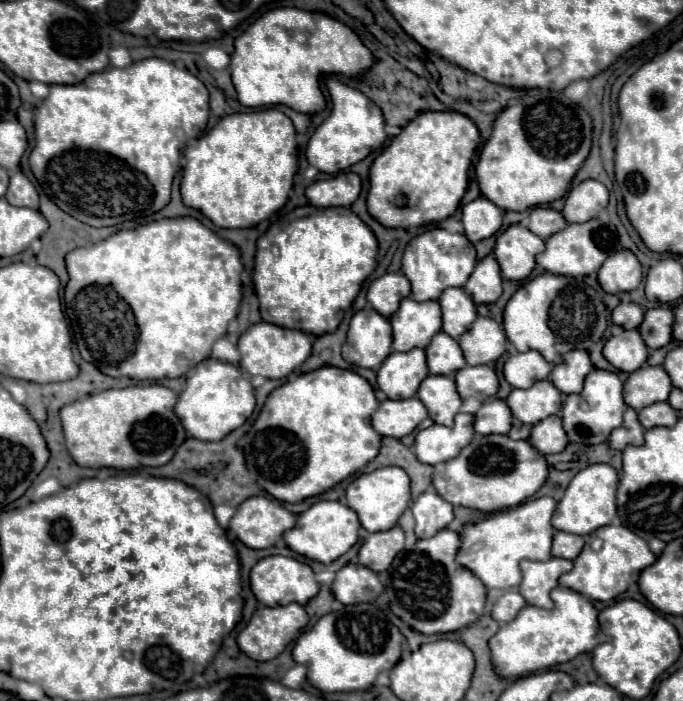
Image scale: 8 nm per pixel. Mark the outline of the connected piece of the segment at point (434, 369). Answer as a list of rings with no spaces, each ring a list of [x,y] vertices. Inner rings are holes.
[[[438,332],[432,338],[430,346],[426,348],[426,358],[428,358],[430,374],[452,376],[460,368],[466,366],[466,360],[462,356],[460,344],[452,336],[448,336],[446,332]]]

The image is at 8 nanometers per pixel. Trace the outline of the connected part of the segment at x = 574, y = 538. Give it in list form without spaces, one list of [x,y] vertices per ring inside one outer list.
[[[556,532],[554,534],[554,542],[552,542],[552,556],[560,556],[560,558],[568,558],[574,560],[580,550],[584,548],[584,538],[578,534],[570,534],[570,532]]]

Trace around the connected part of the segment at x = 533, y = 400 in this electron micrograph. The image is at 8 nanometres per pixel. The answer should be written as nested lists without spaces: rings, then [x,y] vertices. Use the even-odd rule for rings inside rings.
[[[540,380],[528,390],[512,390],[506,398],[512,416],[524,424],[536,424],[562,408],[562,394],[550,380]]]

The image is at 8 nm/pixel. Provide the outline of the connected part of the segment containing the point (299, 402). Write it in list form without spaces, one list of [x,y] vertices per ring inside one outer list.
[[[322,366],[314,372],[298,376],[294,382],[278,386],[270,392],[262,412],[258,414],[244,440],[244,456],[250,476],[280,502],[294,504],[310,496],[318,496],[324,490],[330,490],[378,456],[382,438],[370,424],[372,412],[376,408],[378,400],[368,380],[352,370],[342,370],[336,366]]]

